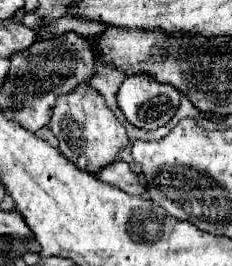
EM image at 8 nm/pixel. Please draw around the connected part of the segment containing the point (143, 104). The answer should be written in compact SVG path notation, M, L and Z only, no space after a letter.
M141 74L127 76L117 92L117 104L127 122L143 130L167 124L179 108L179 98L181 94L173 86Z

